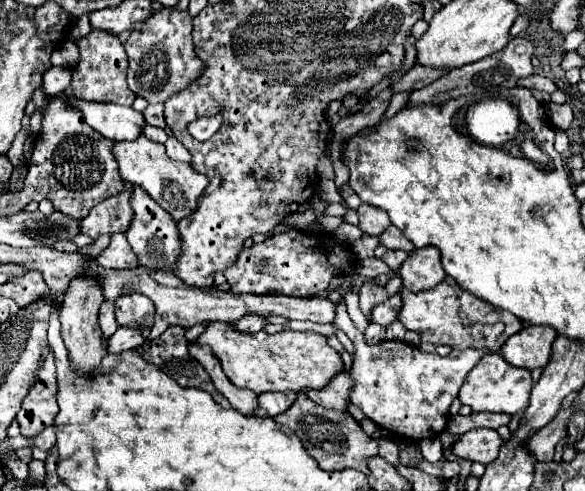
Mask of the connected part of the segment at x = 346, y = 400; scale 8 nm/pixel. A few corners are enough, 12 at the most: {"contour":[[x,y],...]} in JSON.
{"contour":[[349,371],[339,373],[327,389],[305,393],[317,405],[335,411],[347,411],[351,387]]}

